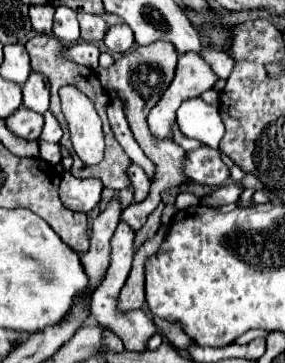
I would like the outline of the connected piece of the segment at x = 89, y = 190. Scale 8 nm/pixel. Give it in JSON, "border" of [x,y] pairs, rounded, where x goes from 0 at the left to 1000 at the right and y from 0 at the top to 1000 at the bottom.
{"border":[[[242,474],[214,479],[214,551],[235,573],[277,579],[277,584],[312,584],[326,579],[347,551],[354,551],[354,523],[361,507],[347,490],[263,490]]]}

